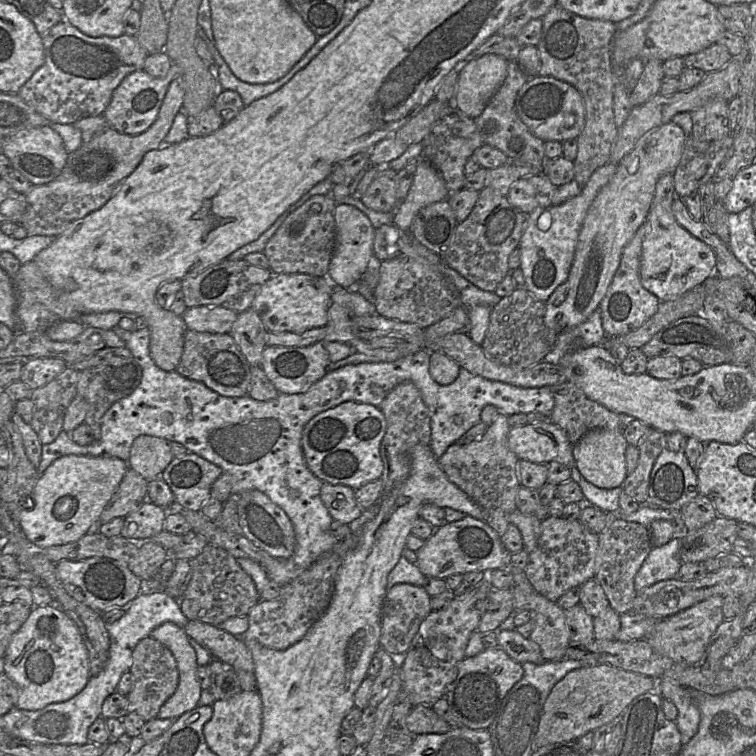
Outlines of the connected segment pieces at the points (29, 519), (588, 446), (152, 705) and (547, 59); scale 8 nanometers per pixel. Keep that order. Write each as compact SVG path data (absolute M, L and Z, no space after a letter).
M71 454L56 459L39 476L32 492L33 508L20 512L24 535L41 549L80 539L98 521L128 468L126 461L111 456Z
M591 430L573 446L575 466L588 482L599 488L612 489L620 487L628 475L625 456L627 445L628 443L622 431Z
M148 636L140 640L132 653L132 688L127 695L128 713L136 713L146 722L158 718L162 705L175 693L179 672L172 652L162 643Z
M555 4L542 17L543 27L537 44L540 57L539 75L552 76L575 87L585 107L585 125L577 137L578 152L574 160L574 178L583 188L591 175L606 165L618 134L614 121L615 66L611 46L617 31L615 23L588 19Z

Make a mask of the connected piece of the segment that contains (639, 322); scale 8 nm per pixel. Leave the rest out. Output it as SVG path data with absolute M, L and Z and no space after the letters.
M643 223L623 249L619 267L599 304L606 337L624 336L640 328L658 310L660 300L646 290L640 282L640 261L645 234L646 224Z

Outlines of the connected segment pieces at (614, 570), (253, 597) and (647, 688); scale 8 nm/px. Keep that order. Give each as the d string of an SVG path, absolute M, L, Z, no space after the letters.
M619 516L611 518L607 527L598 535L595 578L603 588L609 605L619 615L632 611L637 594L634 587L635 576L652 548L648 528L640 523L627 522Z
M208 543L195 558L188 560L190 579L179 605L189 621L219 626L228 618L245 616L260 600L252 578L226 550Z
M609 665L571 671L554 685L545 701L533 741L533 751L551 744L576 741L620 717L636 697L656 690L655 679Z

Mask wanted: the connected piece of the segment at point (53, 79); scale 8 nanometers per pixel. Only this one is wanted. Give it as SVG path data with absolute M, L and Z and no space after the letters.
M64 19L41 39L45 62L17 95L50 123L73 124L84 117L102 115L113 91L128 74L143 70L148 56L135 36L89 37Z

